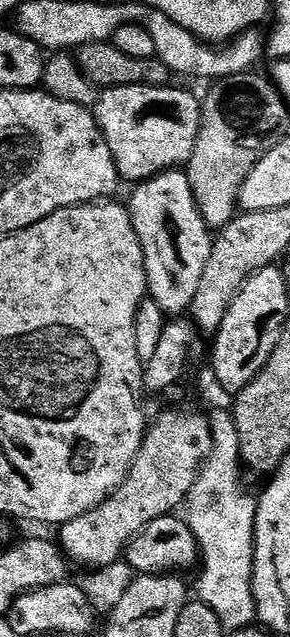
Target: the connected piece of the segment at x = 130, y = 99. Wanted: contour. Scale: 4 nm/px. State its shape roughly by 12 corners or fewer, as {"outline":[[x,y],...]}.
{"outline":[[169,86],[101,90],[92,106],[127,183],[170,169],[169,126],[202,99]]}

